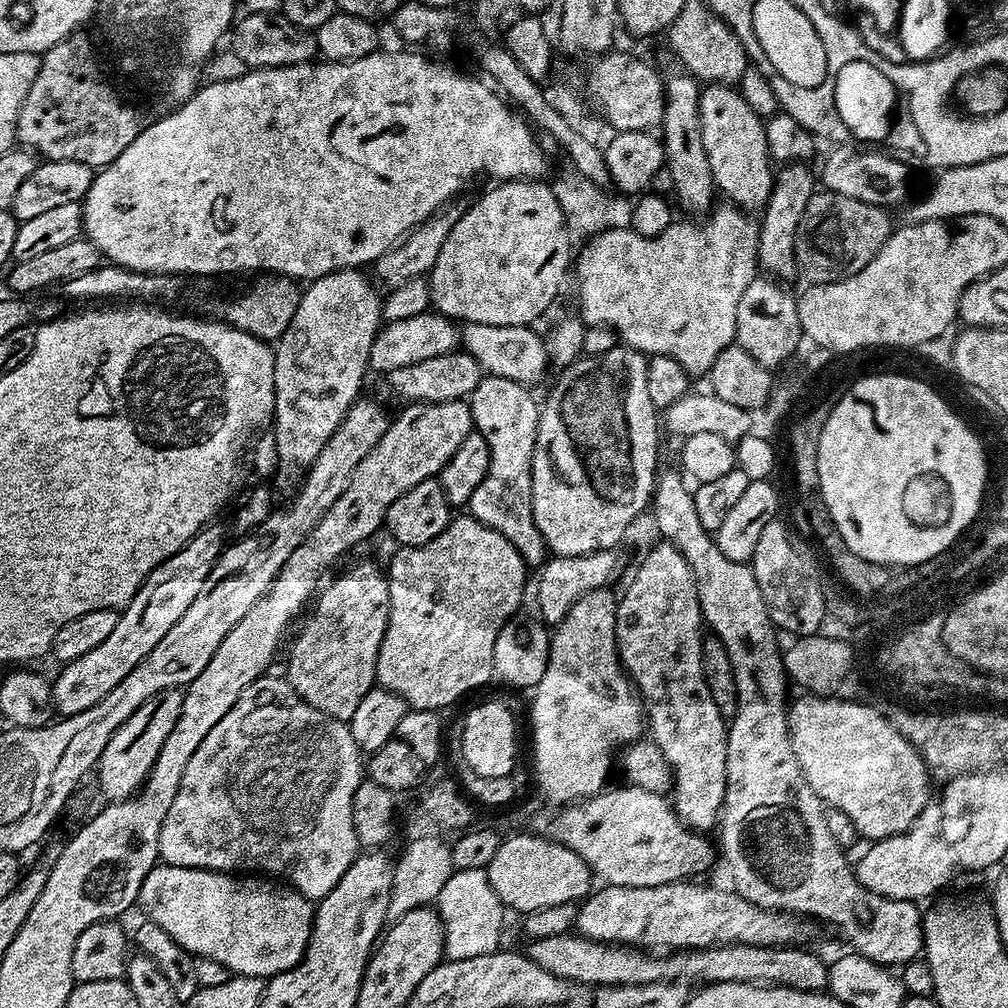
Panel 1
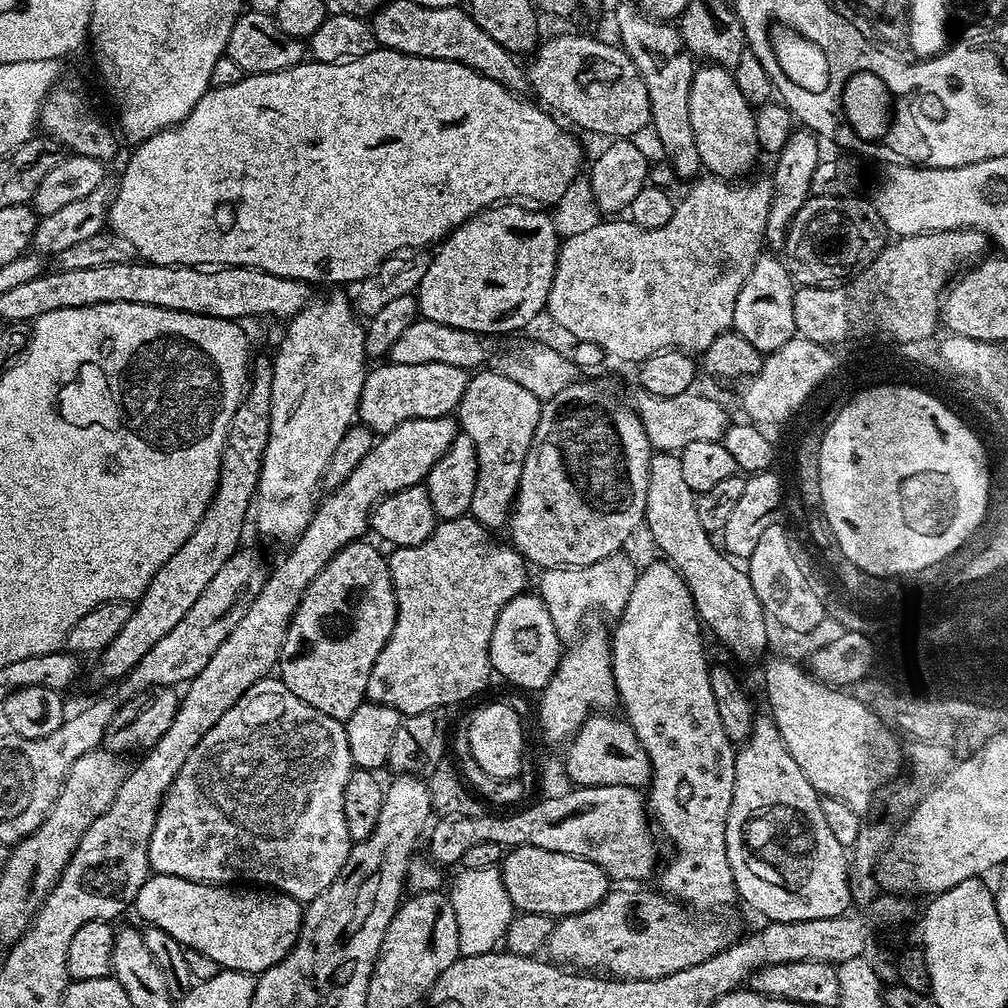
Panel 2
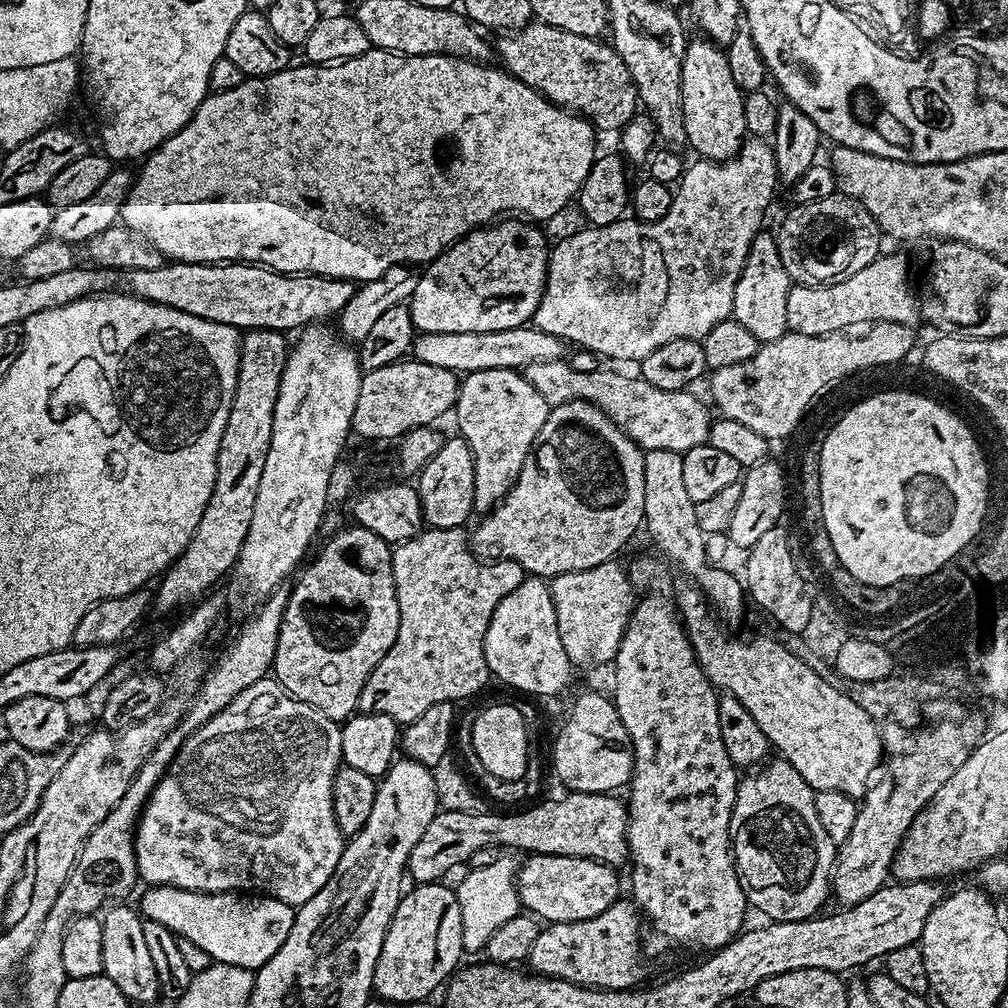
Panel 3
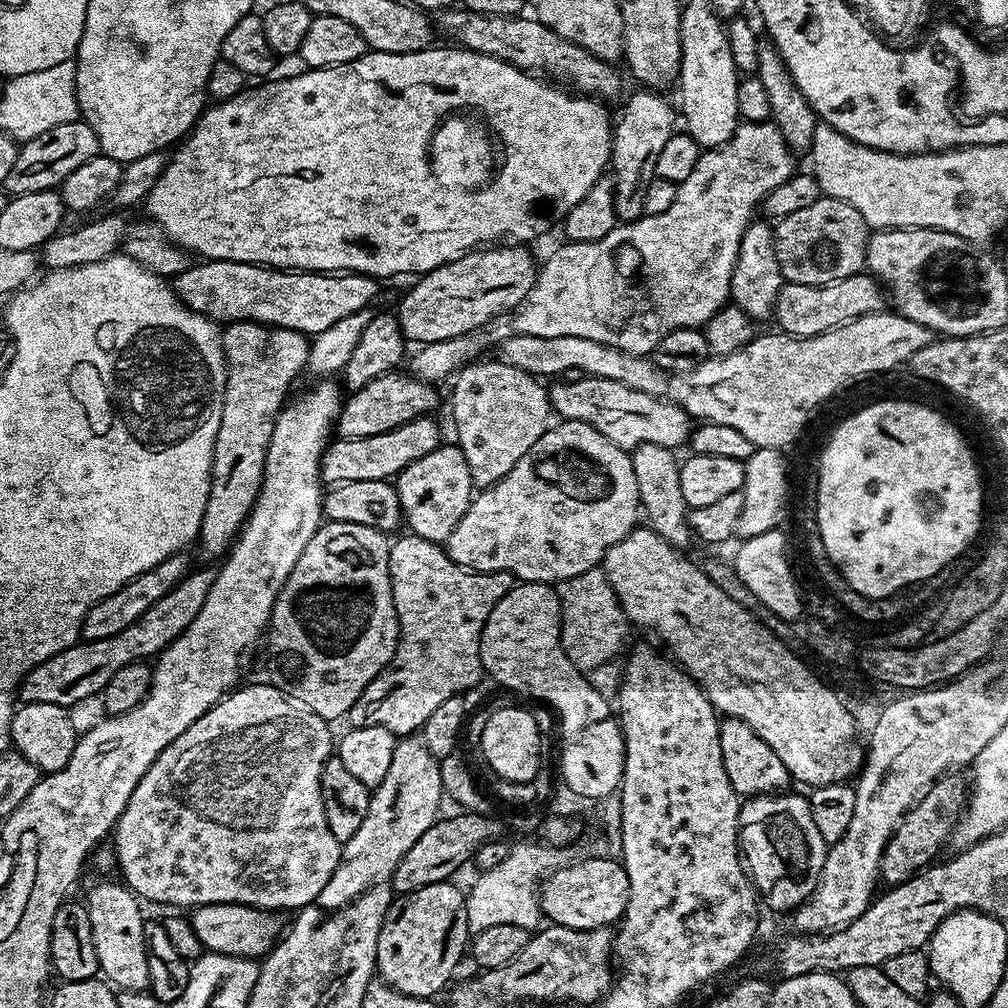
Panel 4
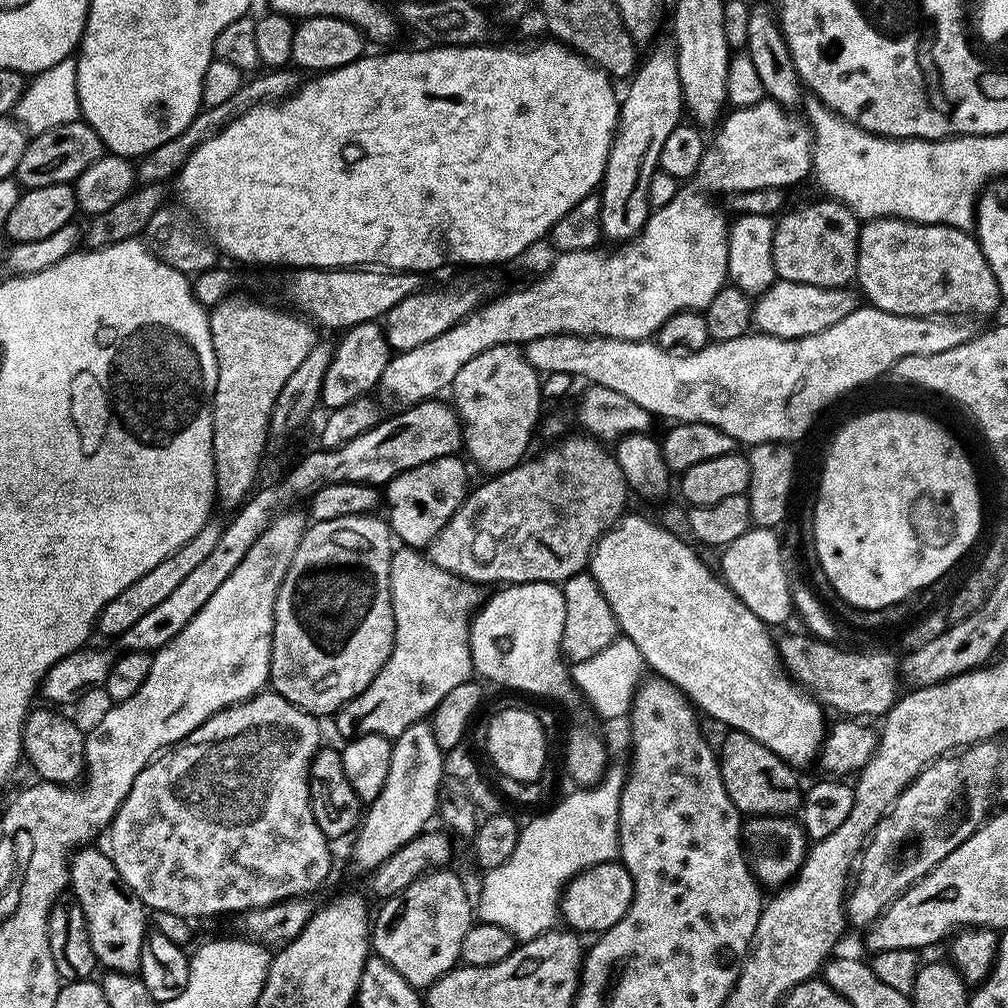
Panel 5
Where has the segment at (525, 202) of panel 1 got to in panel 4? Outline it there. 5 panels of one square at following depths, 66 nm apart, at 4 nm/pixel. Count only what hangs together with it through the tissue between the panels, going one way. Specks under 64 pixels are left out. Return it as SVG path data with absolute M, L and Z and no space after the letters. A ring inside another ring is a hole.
M481 246L465 253L464 256L459 256L449 264L439 264L434 270L423 273L417 279L420 281L400 300L398 319L400 329L404 331L405 341L417 340L415 343L423 346L453 340L483 329L493 320L499 320L501 316L513 312L523 302L526 294L530 294L534 286L537 271L537 262L532 259L529 249L524 246Z

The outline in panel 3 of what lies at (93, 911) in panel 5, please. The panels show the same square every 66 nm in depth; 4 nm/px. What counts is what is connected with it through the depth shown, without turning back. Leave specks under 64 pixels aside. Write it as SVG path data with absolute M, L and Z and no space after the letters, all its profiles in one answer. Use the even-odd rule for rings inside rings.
M124 902L117 903L109 907L102 916L103 975L109 976L114 986L118 986L118 990L122 990L124 997L133 1005L152 1004L161 999L158 970L154 970L150 949L142 934L144 920L141 913L135 907L127 908L126 905Z

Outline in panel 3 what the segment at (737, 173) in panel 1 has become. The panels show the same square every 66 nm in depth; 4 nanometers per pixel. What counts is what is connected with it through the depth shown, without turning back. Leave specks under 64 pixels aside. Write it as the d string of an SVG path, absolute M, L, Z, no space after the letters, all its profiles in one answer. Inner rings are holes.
M707 38L689 39L688 49L682 62L682 114L686 122L687 147L693 148L697 157L706 160L728 160L740 153L740 147L746 139L746 110L744 109L745 93L741 92L733 75L726 51L721 45L712 43Z

